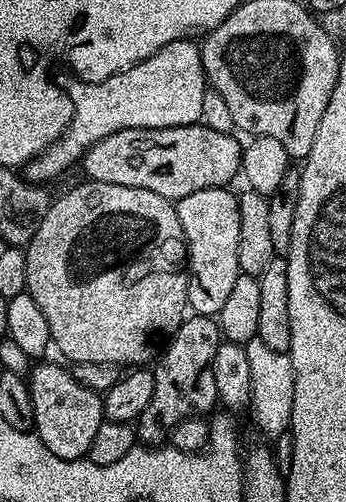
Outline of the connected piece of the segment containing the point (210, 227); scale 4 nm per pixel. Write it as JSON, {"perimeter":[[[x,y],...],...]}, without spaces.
{"perimeter":[[[203,186],[200,192],[181,195],[176,205],[182,237],[186,240],[186,260],[190,275],[186,305],[198,314],[217,316],[220,308],[224,308],[224,299],[232,293],[240,273],[236,256],[236,247],[240,245],[238,194],[230,191],[230,188]]]}

